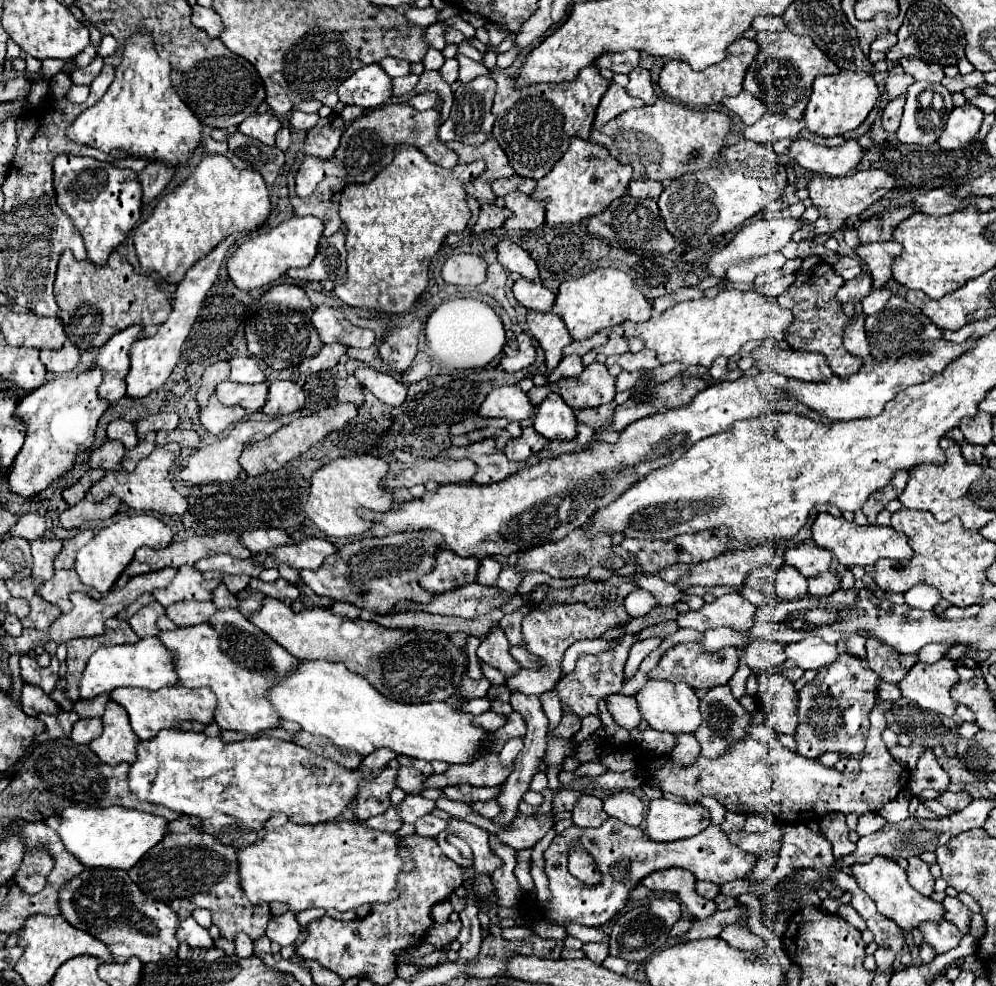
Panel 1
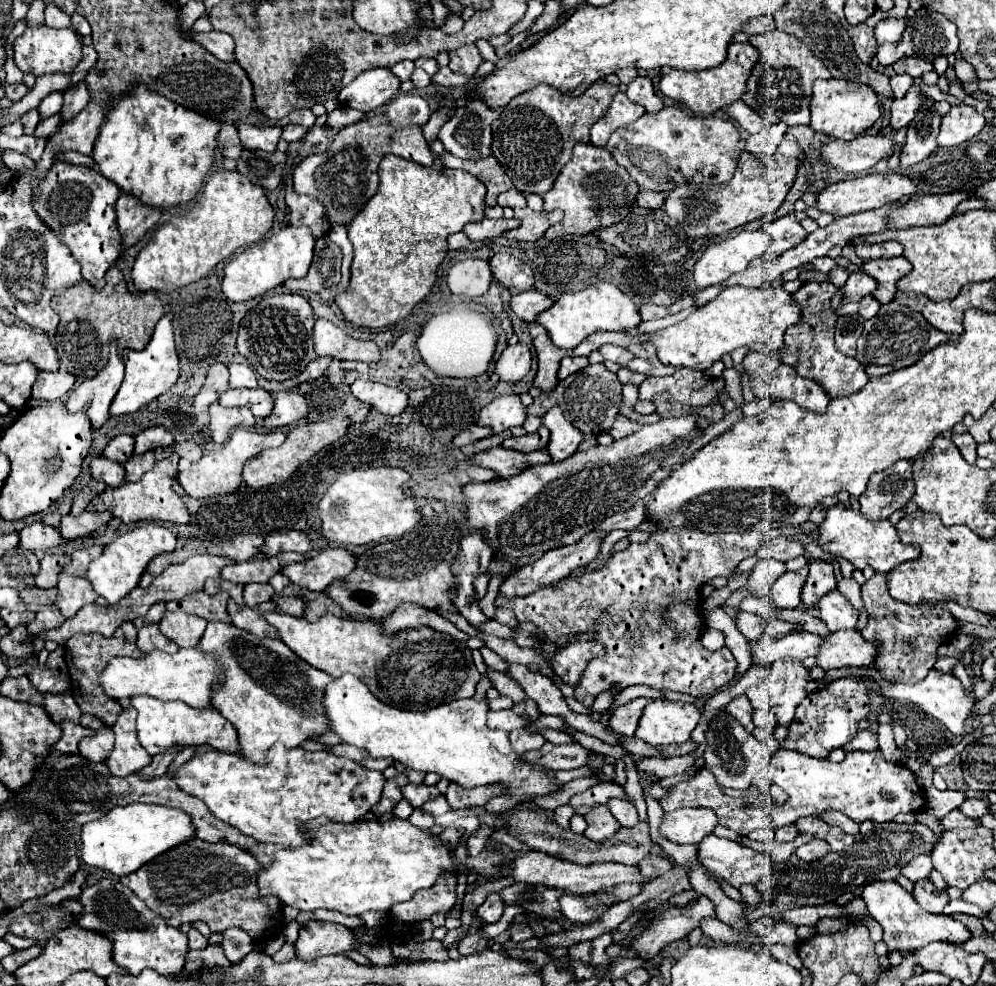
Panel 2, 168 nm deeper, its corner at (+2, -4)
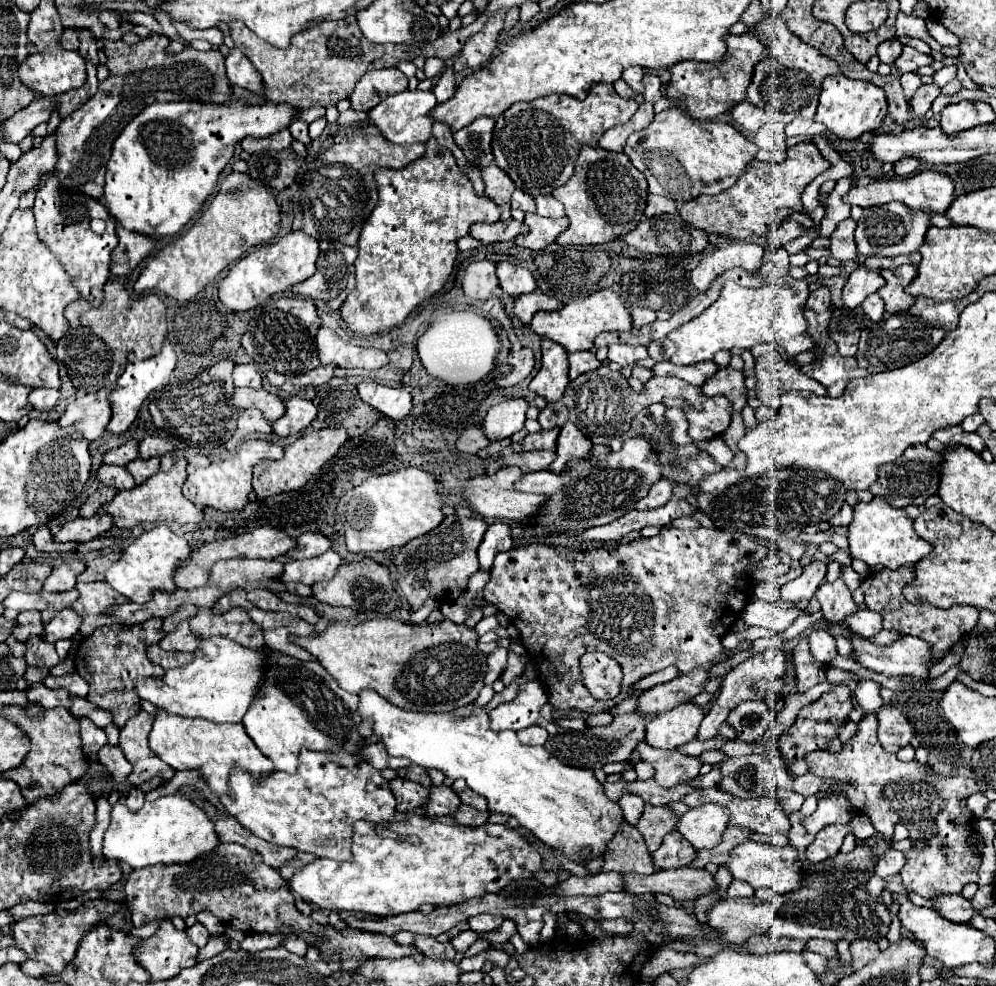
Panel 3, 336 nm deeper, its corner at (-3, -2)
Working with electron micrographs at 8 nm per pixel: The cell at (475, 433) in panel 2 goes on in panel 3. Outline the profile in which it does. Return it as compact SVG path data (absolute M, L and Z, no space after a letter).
M470 427L470 429L466 429L466 431L460 435L460 439L456 441L458 451L470 453L470 455L476 455L480 449L484 449L484 447L488 447L488 445L490 445L490 441L486 439L486 435L484 435L484 431L482 431L480 427Z

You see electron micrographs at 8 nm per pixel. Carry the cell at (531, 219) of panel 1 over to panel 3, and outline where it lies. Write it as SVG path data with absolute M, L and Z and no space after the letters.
M526 213L524 223L530 227L528 235L520 235L514 243L518 247L526 247L530 251L542 251L544 247L548 247L550 243L556 241L556 237L568 229L568 219L560 217L560 219L550 219L550 217L542 217L538 213Z

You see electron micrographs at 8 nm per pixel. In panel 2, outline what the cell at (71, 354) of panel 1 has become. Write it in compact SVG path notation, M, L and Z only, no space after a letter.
M39 371L31 397L55 401L75 385L75 377L67 371Z

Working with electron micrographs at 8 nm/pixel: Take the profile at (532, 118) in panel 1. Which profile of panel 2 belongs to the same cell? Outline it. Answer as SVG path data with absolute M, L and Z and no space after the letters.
M599 79L579 97L569 97L569 95L563 95L561 91L557 91L555 87L539 85L535 89L521 93L519 97L511 99L511 103L501 109L499 119L491 123L491 127L493 127L491 151L497 157L497 161L501 163L501 167L505 169L505 173L513 179L513 185L523 193L547 193L547 189L551 189L555 177L559 175L561 167L571 159L573 145L589 143L589 129L591 129L593 121L597 121L597 117L601 117L601 113L605 113L613 93L617 93L617 91L619 91L617 85L609 85L607 81Z

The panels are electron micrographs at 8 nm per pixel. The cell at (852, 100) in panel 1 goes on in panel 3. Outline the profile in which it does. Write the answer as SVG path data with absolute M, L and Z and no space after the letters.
M830 75L822 83L820 103L818 103L818 111L814 119L840 139L858 139L864 133L878 129L886 113L888 113L886 95L880 87L868 81L856 81L844 75Z

